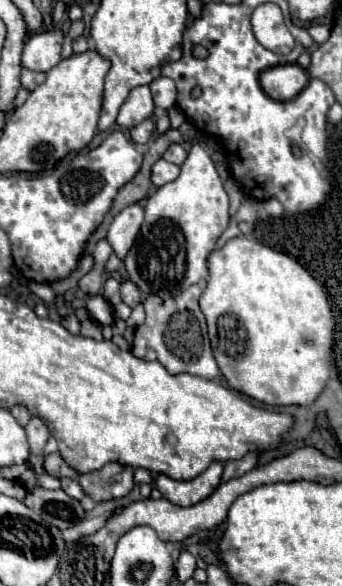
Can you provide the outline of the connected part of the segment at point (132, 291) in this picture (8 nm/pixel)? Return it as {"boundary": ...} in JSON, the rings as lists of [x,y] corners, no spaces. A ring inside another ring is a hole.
{"boundary":[[[130,280],[120,282],[120,296],[122,296],[122,300],[124,300],[128,306],[132,306],[132,308],[134,308],[134,306],[140,302],[140,298],[142,298],[138,286],[136,286],[134,282],[130,282]]]}

